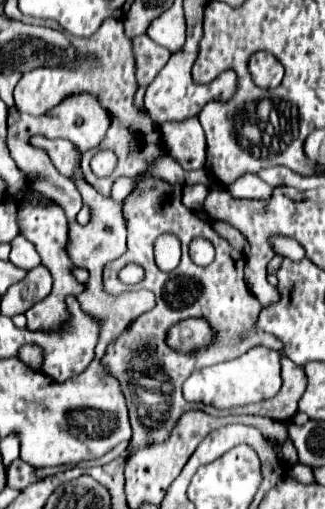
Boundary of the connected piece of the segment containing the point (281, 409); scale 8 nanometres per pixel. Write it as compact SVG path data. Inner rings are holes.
M282 355L282 389L278 391L276 397L268 399L262 403L262 415L272 417L272 419L282 419L290 421L296 415L296 405L306 389L306 373L304 367L292 363L286 355ZM270 411L270 415L268 415Z

